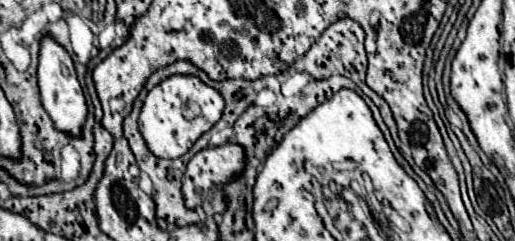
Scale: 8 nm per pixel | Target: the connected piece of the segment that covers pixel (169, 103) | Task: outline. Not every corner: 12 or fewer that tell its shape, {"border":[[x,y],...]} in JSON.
{"border":[[171,75],[147,93],[139,131],[177,159],[221,119],[223,95]]}

